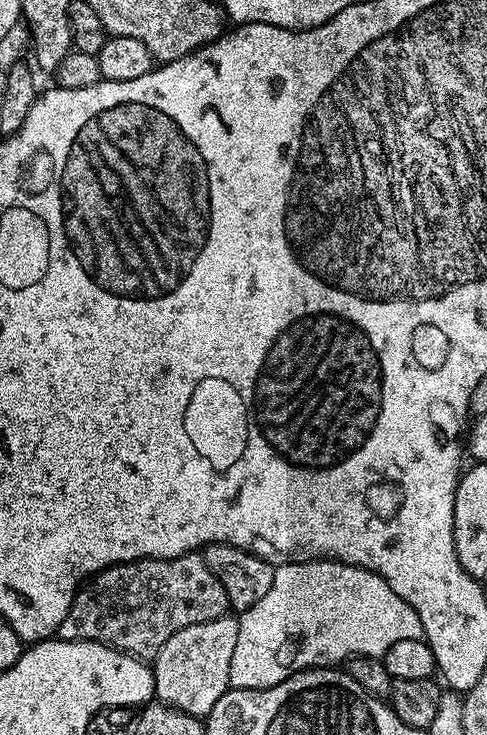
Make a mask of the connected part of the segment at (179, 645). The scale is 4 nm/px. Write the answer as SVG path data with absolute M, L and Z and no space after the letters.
M225 614L217 620L186 626L186 630L178 630L178 634L170 637L151 665L156 683L155 699L169 708L207 718L210 710L214 710L214 702L230 687L230 658L234 658L239 625L235 615Z

